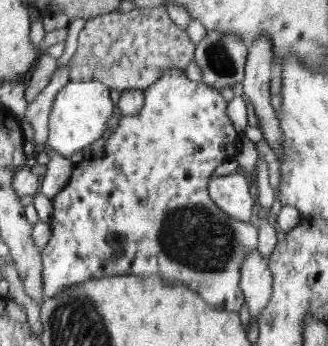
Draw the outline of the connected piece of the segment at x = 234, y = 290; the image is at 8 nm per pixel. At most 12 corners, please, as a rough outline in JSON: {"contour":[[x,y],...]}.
{"contour":[[181,69],[53,197],[43,297],[183,283],[239,313],[227,101]]}

